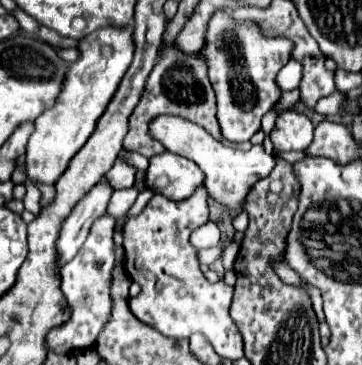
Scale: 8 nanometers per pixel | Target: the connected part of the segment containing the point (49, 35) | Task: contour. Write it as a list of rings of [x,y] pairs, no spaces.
[[[40,26],[38,37],[55,48],[77,47],[77,40],[60,36],[56,31],[44,26]]]

